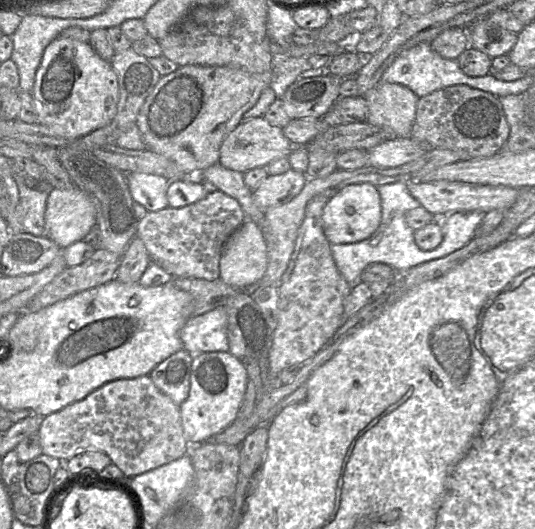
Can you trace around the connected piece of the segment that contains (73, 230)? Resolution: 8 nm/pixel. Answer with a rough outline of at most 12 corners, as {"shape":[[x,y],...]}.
{"shape":[[76,186],[53,189],[46,237],[64,249],[96,227],[96,206]]}

